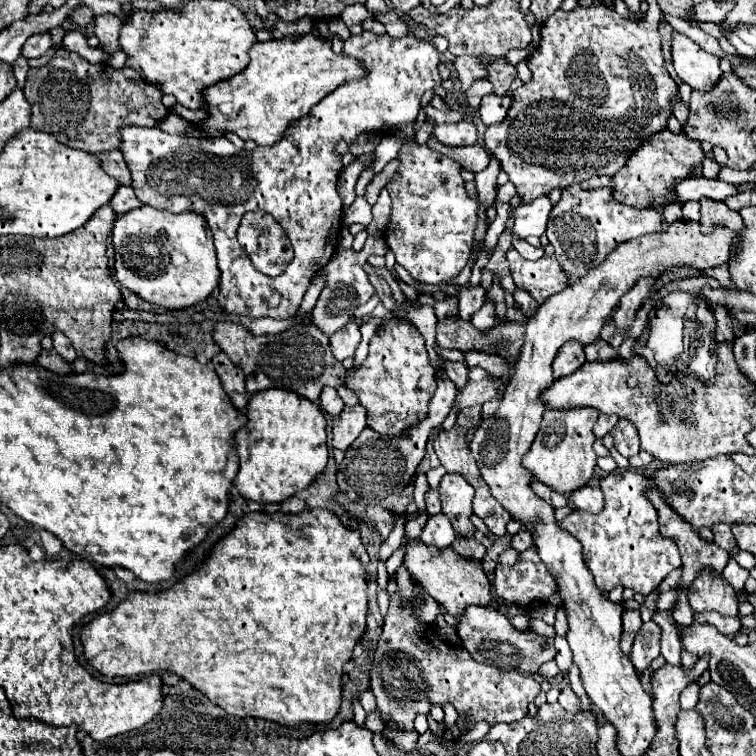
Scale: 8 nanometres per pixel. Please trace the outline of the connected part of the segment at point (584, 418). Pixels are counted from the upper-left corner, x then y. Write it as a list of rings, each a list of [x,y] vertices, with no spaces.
[[[549,408],[543,414],[541,428],[535,436],[533,446],[529,452],[523,456],[523,466],[533,472],[537,480],[543,484],[551,486],[557,492],[569,494],[589,482],[595,470],[595,434],[593,434],[593,424],[599,418],[597,408],[569,408],[569,410],[557,410]]]

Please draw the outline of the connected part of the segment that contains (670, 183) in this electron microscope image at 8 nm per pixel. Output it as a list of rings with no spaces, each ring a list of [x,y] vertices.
[[[663,130],[651,140],[645,140],[637,152],[629,158],[629,162],[613,176],[615,198],[627,206],[635,208],[661,208],[665,204],[675,202],[675,184],[689,178],[695,166],[701,166],[705,160],[705,152],[699,142],[685,138],[683,134],[673,134]]]

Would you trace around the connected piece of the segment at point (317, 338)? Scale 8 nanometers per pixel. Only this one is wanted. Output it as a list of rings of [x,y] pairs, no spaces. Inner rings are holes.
[[[219,320],[213,332],[215,342],[221,350],[239,366],[247,376],[247,392],[255,394],[267,388],[283,388],[293,390],[307,400],[317,400],[323,386],[339,386],[345,380],[345,368],[339,360],[335,360],[329,344],[329,336],[325,336],[313,324],[295,326],[281,334],[263,334],[253,336],[241,324]]]

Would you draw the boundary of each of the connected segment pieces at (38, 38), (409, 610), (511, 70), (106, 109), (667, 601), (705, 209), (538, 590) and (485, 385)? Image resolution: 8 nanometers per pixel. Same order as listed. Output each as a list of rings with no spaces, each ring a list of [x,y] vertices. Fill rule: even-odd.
[[[39,32],[35,36],[29,36],[23,44],[23,56],[25,58],[39,58],[53,46],[49,32]]]
[[[413,584],[413,596],[411,598],[403,598],[399,590],[395,590],[391,594],[391,602],[389,602],[389,612],[385,616],[385,624],[383,624],[383,634],[377,642],[373,660],[371,660],[371,690],[375,694],[377,700],[377,710],[381,712],[381,720],[385,722],[385,726],[389,730],[397,728],[397,730],[413,730],[413,720],[417,714],[425,714],[429,716],[429,710],[433,704],[445,706],[445,704],[453,704],[459,718],[465,720],[465,728],[469,728],[471,724],[477,724],[481,720],[485,720],[489,726],[501,724],[501,722],[517,722],[521,718],[527,716],[527,706],[535,700],[535,696],[539,694],[541,686],[533,680],[531,674],[519,674],[517,670],[501,670],[489,664],[479,664],[475,662],[469,652],[463,646],[453,646],[447,644],[439,638],[439,634],[435,632],[435,628],[427,622],[421,622],[415,618],[415,606],[421,604],[425,598],[423,588],[419,588],[419,584]]]
[[[477,56],[477,60],[487,70],[487,80],[493,84],[495,94],[507,94],[511,88],[511,82],[517,78],[517,68],[509,64],[505,56],[495,60],[483,60],[483,56]]]
[[[55,44],[55,56],[41,68],[31,68],[27,74],[27,84],[23,88],[27,102],[33,108],[31,126],[41,132],[53,134],[59,142],[79,148],[85,152],[107,152],[119,148],[119,132],[125,126],[159,126],[159,122],[169,114],[169,110],[163,106],[161,98],[163,92],[159,92],[157,86],[143,80],[133,68],[121,68],[115,70],[109,64],[91,64],[85,58],[81,58],[77,52],[69,52],[63,48],[63,44]]]
[[[676,589],[669,590],[660,594],[656,601],[657,611],[666,611],[672,608],[673,603],[678,598],[678,591]]]
[[[699,200],[701,202],[701,218],[699,218],[699,224],[701,224],[701,232],[703,234],[711,234],[715,232],[717,226],[723,226],[723,228],[729,228],[735,232],[735,236],[739,238],[745,224],[739,216],[739,212],[735,210],[729,210],[725,206],[725,202],[715,202],[715,200]]]
[[[535,546],[521,552],[515,568],[499,564],[495,568],[493,588],[497,598],[519,606],[545,602],[557,590],[554,578],[537,556]]]
[[[469,368],[467,384],[457,392],[457,400],[453,404],[455,410],[469,408],[475,404],[483,404],[501,394],[499,378],[493,378],[483,368]]]

